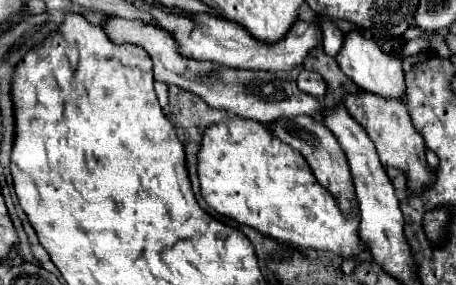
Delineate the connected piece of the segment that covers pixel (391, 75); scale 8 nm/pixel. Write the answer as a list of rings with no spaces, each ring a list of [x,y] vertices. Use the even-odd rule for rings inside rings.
[[[350,30],[344,34],[344,42],[342,48],[336,56],[336,62],[340,66],[340,70],[362,90],[366,92],[374,92],[378,96],[386,96],[386,98],[402,98],[404,96],[404,80],[402,80],[402,60],[406,56],[425,52],[430,48],[428,38],[419,37],[414,40],[407,41],[402,56],[388,56],[384,54],[376,42],[372,38],[366,38],[360,30]]]

